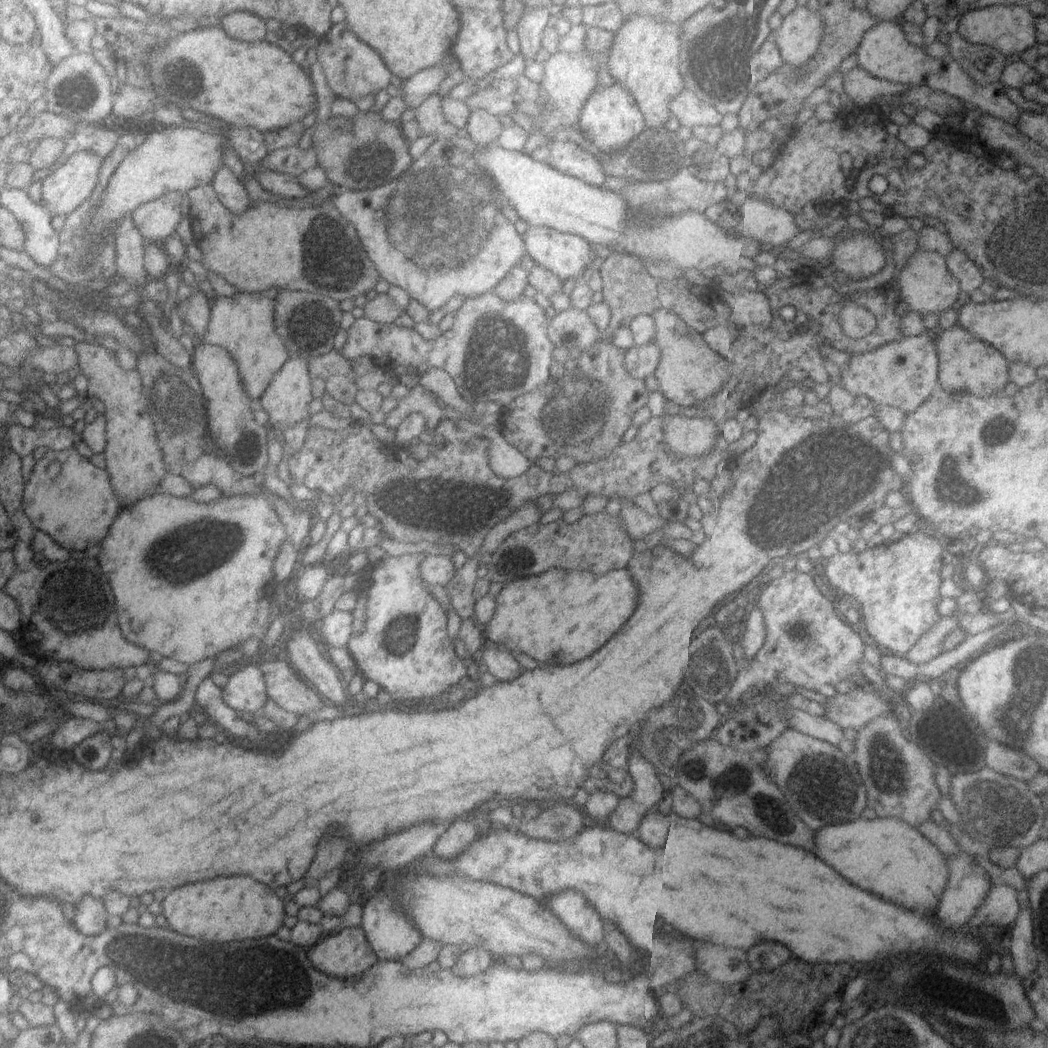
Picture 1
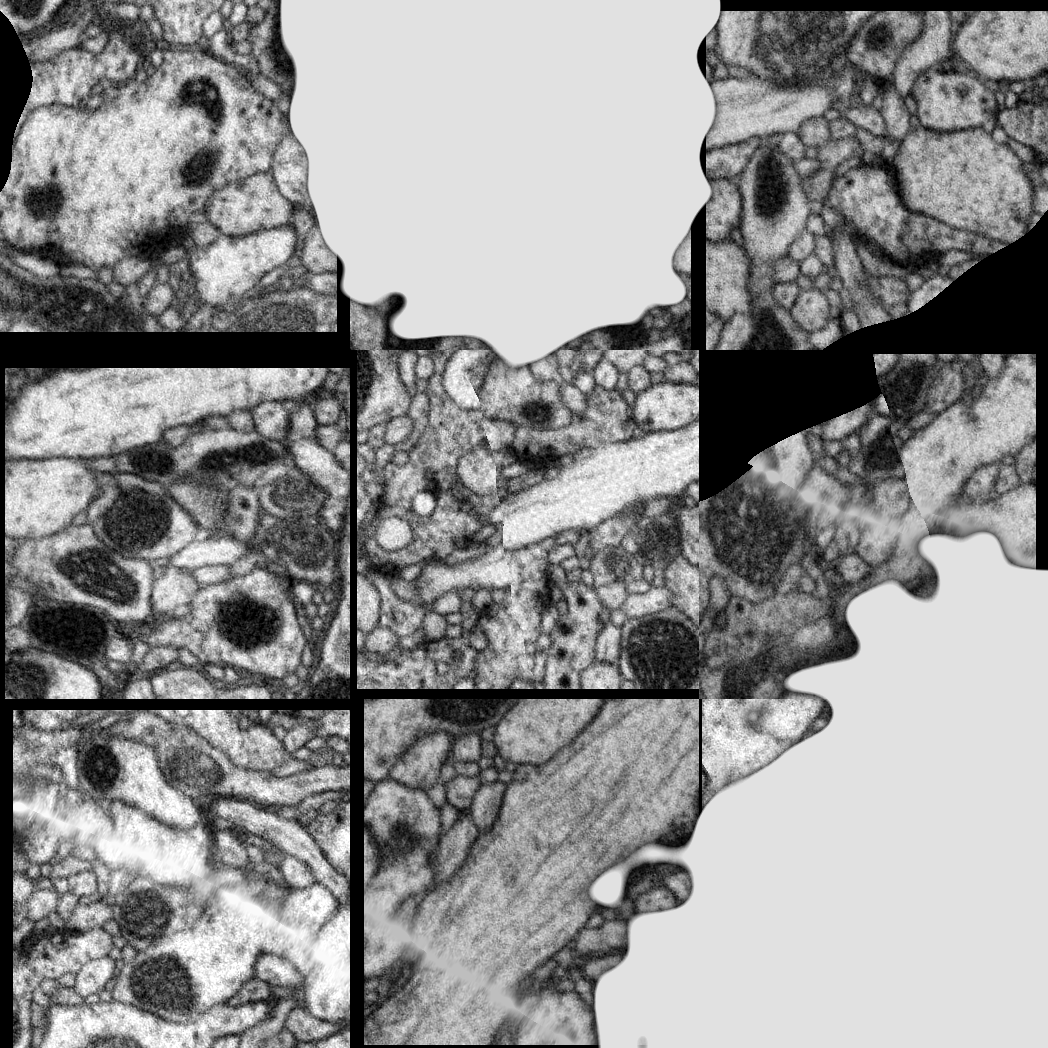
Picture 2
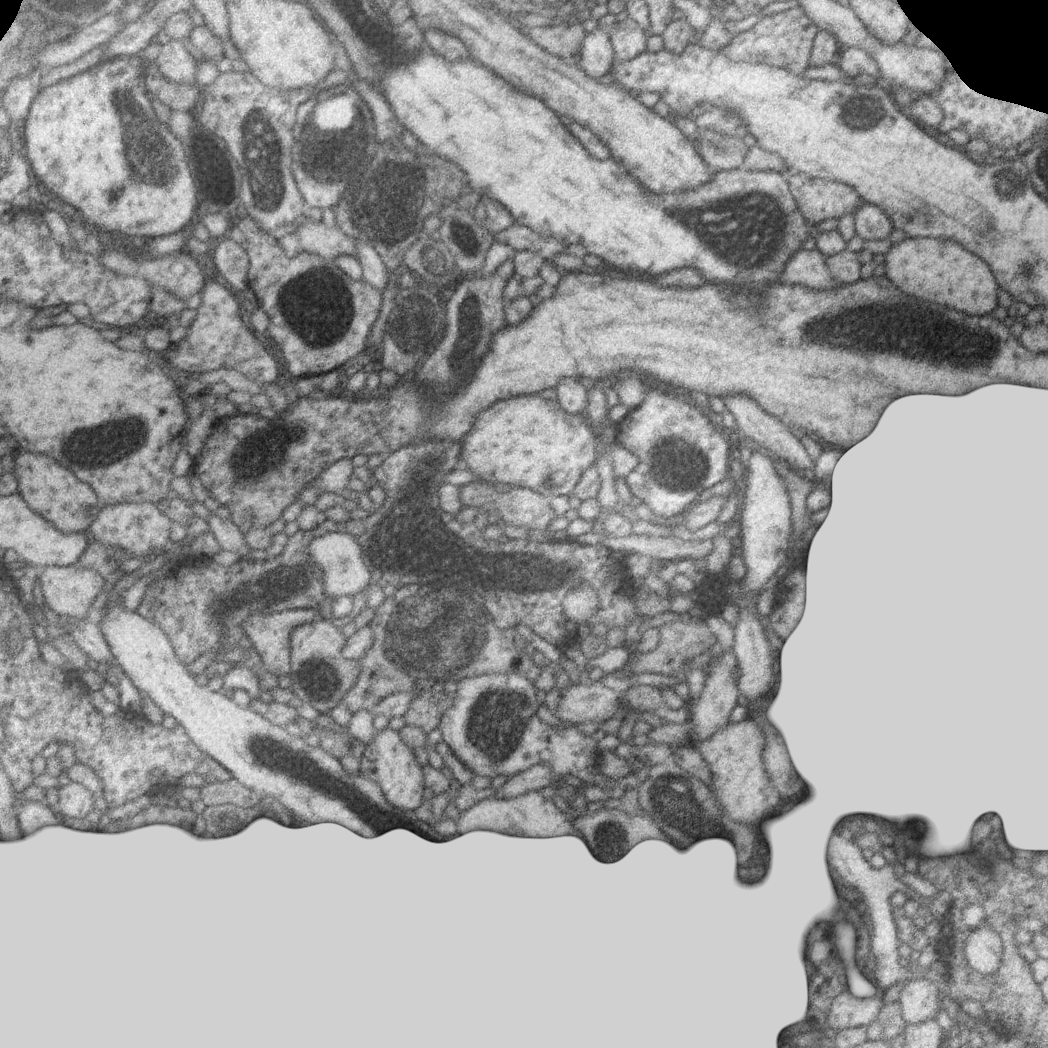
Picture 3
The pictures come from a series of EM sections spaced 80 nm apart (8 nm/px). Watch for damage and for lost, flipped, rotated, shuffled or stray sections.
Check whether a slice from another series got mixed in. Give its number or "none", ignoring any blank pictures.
none

